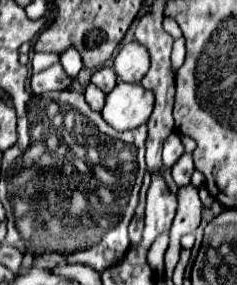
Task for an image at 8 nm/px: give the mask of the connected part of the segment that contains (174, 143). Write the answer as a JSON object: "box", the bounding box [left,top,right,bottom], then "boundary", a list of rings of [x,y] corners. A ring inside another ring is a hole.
{"box":[163,133,183,169],"boundary":[[[171,133],[163,145],[163,165],[169,169],[183,155],[183,143],[177,133]]]}

